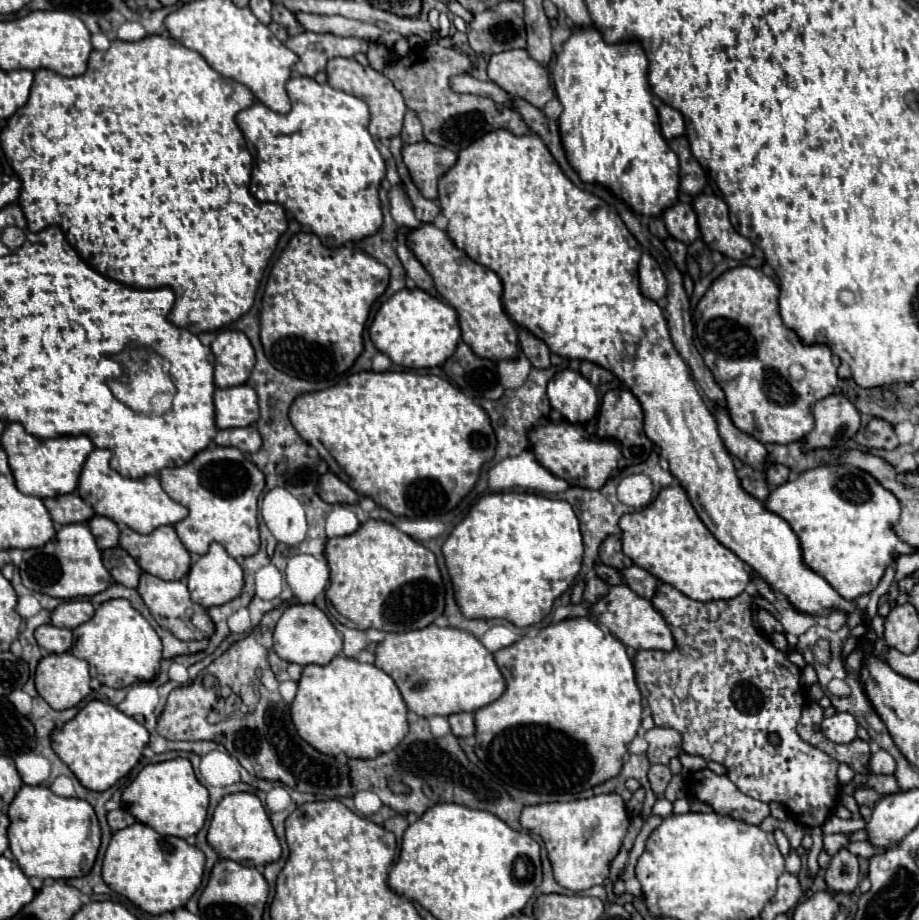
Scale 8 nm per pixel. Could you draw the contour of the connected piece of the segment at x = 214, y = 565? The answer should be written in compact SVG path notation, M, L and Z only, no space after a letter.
M210 543L206 555L202 555L186 577L192 601L202 607L224 605L240 593L244 587L240 565L226 553L220 543Z

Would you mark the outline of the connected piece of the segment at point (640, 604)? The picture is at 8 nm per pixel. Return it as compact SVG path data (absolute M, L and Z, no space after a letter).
M626 585L610 587L608 593L590 607L590 611L596 615L598 623L608 627L608 631L628 649L634 649L634 651L640 651L640 649L672 651L674 649L674 637L666 621L660 617L660 613L652 607L648 599L636 597L636 593L632 593L632 589L628 589Z

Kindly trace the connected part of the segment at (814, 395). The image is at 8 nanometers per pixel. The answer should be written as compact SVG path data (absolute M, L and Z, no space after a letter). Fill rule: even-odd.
M736 267L722 273L706 291L706 295L698 303L698 321L696 321L696 337L694 345L702 353L704 363L714 373L716 383L724 389L726 407L732 423L752 435L756 441L768 443L792 443L800 441L814 427L812 407L816 401L834 393L838 385L836 367L832 363L832 351L828 345L802 345L794 331L784 327L778 313L778 285L772 277L766 277L760 269L752 267ZM792 363L800 363L806 371L802 381L792 381L788 375L788 367Z

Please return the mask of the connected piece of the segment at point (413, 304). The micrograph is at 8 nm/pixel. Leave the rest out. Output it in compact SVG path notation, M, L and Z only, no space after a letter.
M402 289L382 303L368 329L378 351L388 355L394 365L406 369L428 369L442 365L460 341L460 325L456 311L438 297L420 289Z

